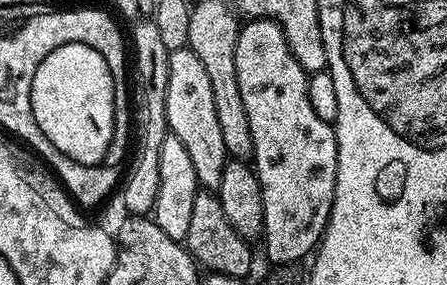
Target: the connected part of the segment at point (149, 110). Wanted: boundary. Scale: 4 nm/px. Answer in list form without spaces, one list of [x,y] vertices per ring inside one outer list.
[[[148,18],[138,21],[138,23],[136,23],[132,28],[135,29],[133,29],[132,32],[129,32],[129,44],[133,49],[133,136],[136,141],[139,139],[139,145],[134,145],[133,156],[135,152],[135,161],[132,162],[131,169],[129,169],[128,172],[125,172],[125,179],[121,184],[121,192],[123,188],[123,204],[128,208],[127,212],[130,213],[130,215],[147,216],[151,211],[152,206],[155,205],[155,199],[157,198],[157,185],[161,182],[161,174],[157,171],[157,158],[161,154],[161,142],[165,142],[165,138],[169,134],[167,130],[167,119],[165,118],[165,89],[169,87],[169,58],[171,57],[171,53],[168,52],[164,40],[161,39],[161,33],[157,30],[154,19]]]

